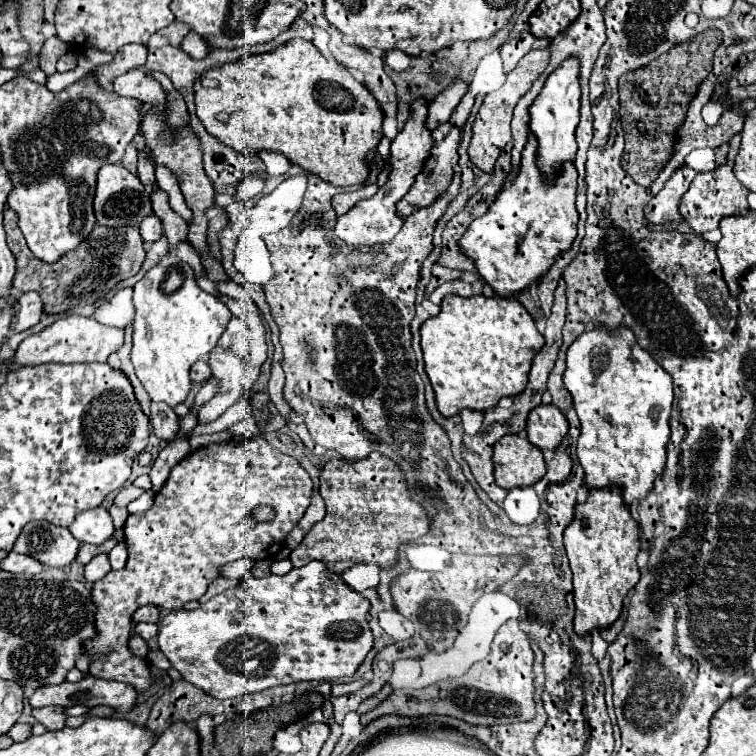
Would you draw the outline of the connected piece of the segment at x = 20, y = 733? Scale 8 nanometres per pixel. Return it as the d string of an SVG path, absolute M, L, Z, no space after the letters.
M16 724L16 726L8 732L8 736L10 736L14 742L22 742L22 740L26 740L26 738L32 736L32 734L30 734L30 726L28 726L28 724Z

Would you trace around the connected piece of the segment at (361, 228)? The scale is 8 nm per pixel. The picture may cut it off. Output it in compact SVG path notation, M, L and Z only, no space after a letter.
M416 98L416 102L412 102L412 114L410 114L408 122L400 130L400 134L392 140L390 158L388 158L388 162L390 162L388 182L374 196L356 202L356 206L350 212L346 212L344 216L338 218L334 234L342 242L354 244L354 246L372 246L378 242L390 242L400 232L404 220L396 214L396 204L410 190L412 182L416 180L416 174L420 174L420 170L424 170L424 158L428 158L428 150L432 150L432 134L426 126L430 102L432 100L428 100L428 98Z

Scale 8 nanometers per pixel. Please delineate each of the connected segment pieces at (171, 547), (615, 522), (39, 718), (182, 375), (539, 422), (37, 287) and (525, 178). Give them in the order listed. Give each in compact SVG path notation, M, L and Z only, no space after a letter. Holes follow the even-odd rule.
M258 434L246 442L220 442L198 448L182 458L172 470L160 492L154 496L150 510L142 514L130 514L124 524L124 542L128 548L128 562L120 572L108 572L102 580L92 586L92 602L96 606L96 638L82 642L84 652L92 658L90 674L104 680L116 680L130 684L138 694L152 686L152 674L148 662L136 658L130 650L124 650L124 640L130 638L132 614L136 608L154 604L166 610L182 610L186 602L200 600L208 586L220 578L220 568L240 558L268 560L274 558L284 548L284 538L288 530L296 526L302 518L308 502L312 498L312 480L296 458L276 450L264 434ZM256 506L270 506L274 518L268 522L258 522L254 518Z
M616 486L590 490L584 504L576 504L576 516L564 530L564 548L574 574L574 630L588 636L594 630L608 630L622 614L624 602L640 580L636 556L640 552L638 522L622 502Z
M58 706L32 710L32 716L36 718L36 722L46 726L46 730L62 730L64 722L66 722L66 716L62 714L62 708L58 708Z
M168 254L166 258L162 258L160 264L154 266L134 286L134 308L136 316L132 322L132 362L136 368L136 376L146 388L152 402L164 402L176 408L178 404L186 402L192 390L192 380L188 378L192 364L210 354L210 350L224 334L232 314L224 302L196 286L192 268L184 264L176 254ZM172 268L176 268L184 276L184 284L180 290L168 296L162 292L162 282L168 278Z
M552 404L536 406L528 416L528 440L540 450L554 450L568 432L568 420Z
M4 210L4 230L8 238L8 246L16 258L16 276L14 286L22 292L34 290L40 294L44 304L44 314L68 314L76 306L88 306L100 302L100 298L106 298L108 292L116 290L116 286L138 274L144 262L144 248L142 238L138 234L138 228L106 228L106 226L94 226L92 234L80 242L72 254L64 254L54 264L40 262L24 242L22 230L18 228L18 214L14 210Z
M530 134L528 146L522 152L520 172L518 176L506 184L500 194L496 196L494 204L488 208L488 212L480 218L476 218L464 236L458 242L460 252L470 258L482 276L482 280L494 290L494 296L510 298L518 292L530 288L532 284L542 282L542 278L548 274L556 258L572 248L572 242L576 238L576 224L578 224L578 210L576 210L576 168L572 162L566 162L560 176L554 180L554 184L540 182L542 174L536 166L536 138Z

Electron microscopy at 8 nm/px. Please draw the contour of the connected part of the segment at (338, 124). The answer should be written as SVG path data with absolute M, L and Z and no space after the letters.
M294 38L288 40L286 44L278 46L272 52L266 54L256 54L256 56L248 56L242 58L242 62L234 62L234 64L224 64L224 66L216 66L212 70L208 70L206 78L214 78L218 82L216 88L204 88L200 82L194 84L194 96L196 96L196 112L198 118L202 120L202 124L206 126L206 130L216 136L220 142L224 142L226 146L234 148L236 152L244 152L244 154L254 154L258 150L274 150L274 152L282 152L292 164L302 166L304 170L320 176L324 182L334 184L334 186L360 186L366 182L368 176L368 164L364 162L366 152L374 150L376 144L382 138L382 108L376 102L376 98L370 94L370 90L366 86L362 86L344 66L340 66L334 58L326 58L322 56L322 52L310 42L310 40L302 40L302 38Z

